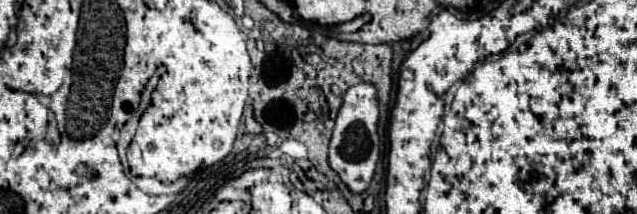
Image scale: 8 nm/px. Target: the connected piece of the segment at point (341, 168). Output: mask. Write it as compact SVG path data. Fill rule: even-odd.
M349 89L343 97L343 107L335 121L331 145L329 145L329 165L339 175L339 179L349 187L351 193L363 193L375 173L379 159L379 135L377 135L377 91L375 89Z

